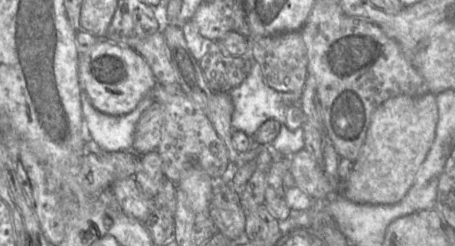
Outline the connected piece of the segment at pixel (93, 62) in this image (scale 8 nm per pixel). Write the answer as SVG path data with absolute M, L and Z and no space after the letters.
M100 39L89 51L80 55L79 81L81 90L86 92L94 108L111 116L132 112L157 83L151 68L139 53L107 39Z

